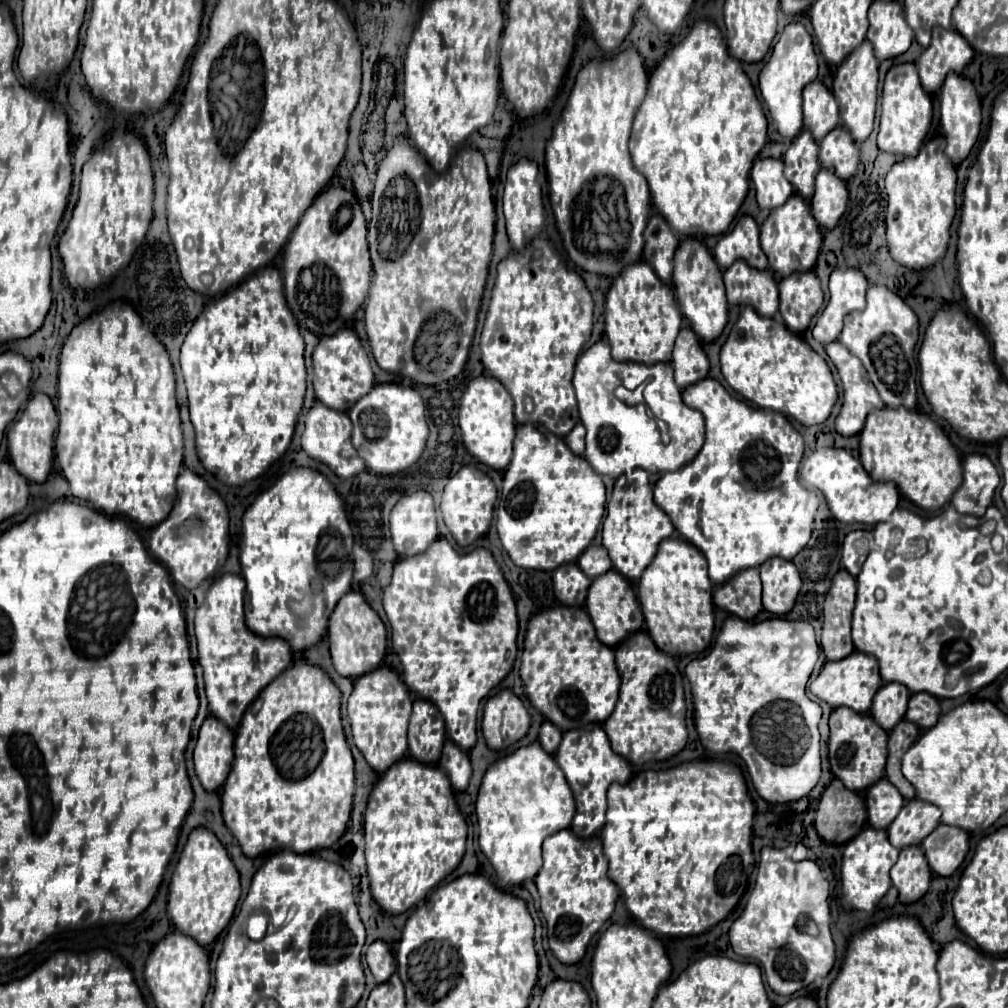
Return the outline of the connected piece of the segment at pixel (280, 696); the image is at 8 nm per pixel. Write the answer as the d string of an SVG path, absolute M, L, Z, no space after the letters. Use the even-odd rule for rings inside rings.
M296 662L290 668L286 668L280 676L276 676L258 696L258 700L244 712L244 718L236 730L236 744L234 744L234 764L232 770L222 786L222 816L228 826L228 830L238 840L242 852L248 858L254 858L262 852L276 852L276 850L292 850L292 852L314 852L320 848L330 848L346 830L346 822L350 818L352 810L352 796L354 796L354 760L352 752L348 748L342 720L340 720L340 690L330 680L330 676L314 664L308 662Z

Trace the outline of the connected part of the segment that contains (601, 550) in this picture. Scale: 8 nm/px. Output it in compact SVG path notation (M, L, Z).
M588 546L580 558L578 558L578 566L582 568L582 572L588 576L588 578L596 578L600 576L602 572L610 570L612 568L612 562L610 562L610 556L606 552L604 546Z

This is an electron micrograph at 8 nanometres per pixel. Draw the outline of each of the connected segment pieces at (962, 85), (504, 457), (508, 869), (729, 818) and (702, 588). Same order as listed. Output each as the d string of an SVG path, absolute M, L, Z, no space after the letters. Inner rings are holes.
M950 72L946 78L942 92L940 92L940 122L942 122L942 132L948 140L946 144L946 154L954 164L960 164L972 150L972 146L978 140L982 116L980 116L980 96L974 88L974 82L962 74Z
M478 376L470 380L460 400L458 420L466 450L482 464L494 470L504 470L512 458L516 420L514 420L514 400L510 400L510 392L502 388L502 382L492 376Z
M536 740L488 766L476 798L476 816L480 850L494 866L500 884L514 886L538 874L542 842L546 836L570 826L574 798L554 756L544 752Z
M692 760L692 762L684 762L668 770L658 770L658 772L642 770L628 784L612 784L607 791L607 805L606 823L602 828L600 838L602 838L602 852L608 860L608 876L622 890L628 910L636 916L636 920L644 928L654 930L658 936L692 936L692 934L706 932L708 928L712 928L714 924L718 924L732 912L732 908L738 904L738 900L746 892L748 876L754 868L754 856L752 856L752 844L750 844L754 804L752 804L752 798L748 796L744 774L736 764L724 762L724 760Z
M666 538L658 546L650 568L638 580L638 598L646 618L646 630L662 652L684 656L702 652L710 646L714 632L712 582L708 578L706 558L684 538Z

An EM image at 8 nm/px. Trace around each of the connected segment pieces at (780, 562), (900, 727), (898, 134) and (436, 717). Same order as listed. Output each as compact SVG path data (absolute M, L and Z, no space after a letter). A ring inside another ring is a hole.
M770 558L760 564L762 578L762 604L768 612L782 616L792 610L802 586L802 578L792 560Z
M902 718L890 732L888 732L888 764L886 764L886 778L902 792L902 796L906 800L912 800L916 796L914 786L904 778L902 774L902 756L906 752L906 748L910 748L910 744L914 744L914 740L918 738L920 728Z
M912 62L894 64L882 86L882 106L880 106L880 132L878 132L878 148L890 154L900 156L916 156L924 136L928 134L932 122L932 102L924 92L916 66Z
M416 700L408 728L408 752L422 764L436 764L446 740L442 714L428 700Z

